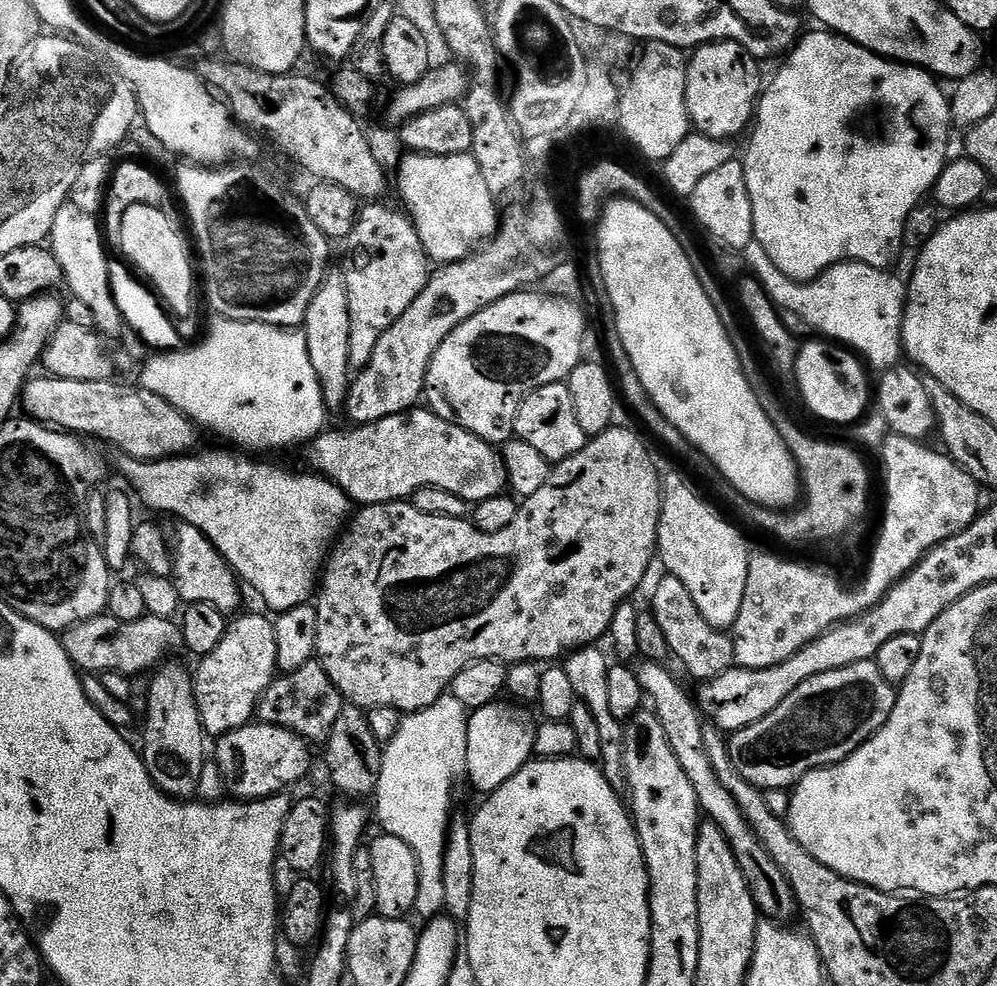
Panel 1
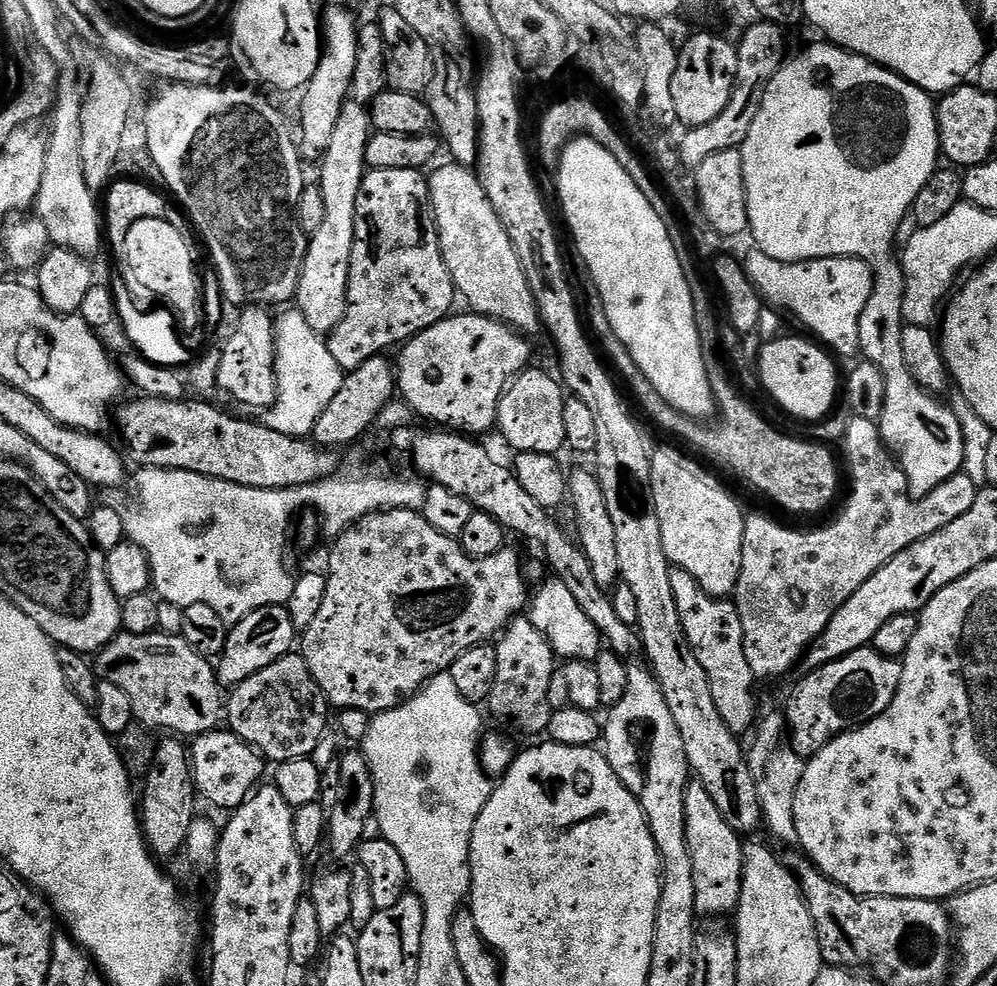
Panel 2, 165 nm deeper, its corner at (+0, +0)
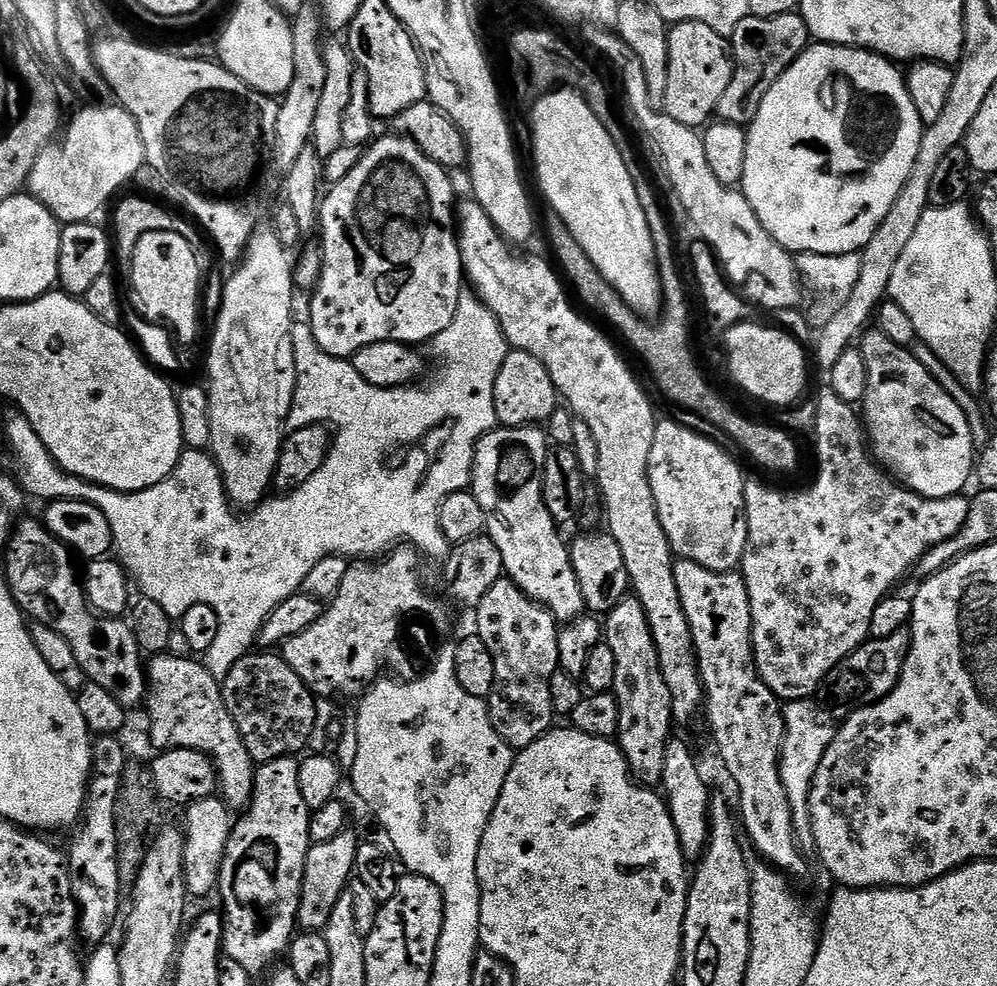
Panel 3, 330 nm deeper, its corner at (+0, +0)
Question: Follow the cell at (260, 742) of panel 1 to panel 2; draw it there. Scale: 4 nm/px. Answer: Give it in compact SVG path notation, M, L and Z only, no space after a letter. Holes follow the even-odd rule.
M217 730L195 737L190 744L192 780L201 801L209 800L216 808L235 810L261 783L266 761L256 749L243 744L231 730Z

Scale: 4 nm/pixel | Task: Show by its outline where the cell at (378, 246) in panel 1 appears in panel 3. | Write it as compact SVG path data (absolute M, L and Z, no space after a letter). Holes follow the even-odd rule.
M397 134L397 136L384 136L381 140L373 139L363 149L358 166L354 166L354 170L350 170L350 174L346 174L346 178L342 178L342 182L331 185L327 189L320 205L318 221L318 237L320 236L318 247L322 258L322 270L320 271L320 281L316 283L315 289L311 293L311 296L313 295L312 309L306 316L307 323L312 325L312 333L318 346L322 346L322 350L326 350L326 354L336 357L337 360L346 360L356 356L358 350L362 350L366 346L374 346L378 342L398 342L409 346L427 345L435 336L442 334L442 330L446 330L446 326L450 326L450 322L454 322L454 310L458 310L460 294L465 291L466 277L462 266L462 254L454 231L458 224L457 200L455 194L452 193L452 180L448 176L451 175L444 167L436 164L430 158L426 158L426 154L422 154L422 150L418 150L418 146L413 140L403 134Z

